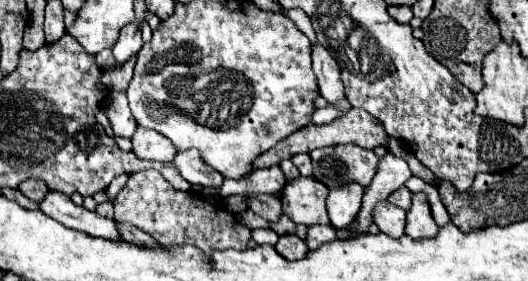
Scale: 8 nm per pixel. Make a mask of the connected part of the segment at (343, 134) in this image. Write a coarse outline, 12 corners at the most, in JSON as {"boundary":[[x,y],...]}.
{"boundary":[[359,108],[307,124],[255,160],[269,168],[335,144],[385,146],[379,120]]}

